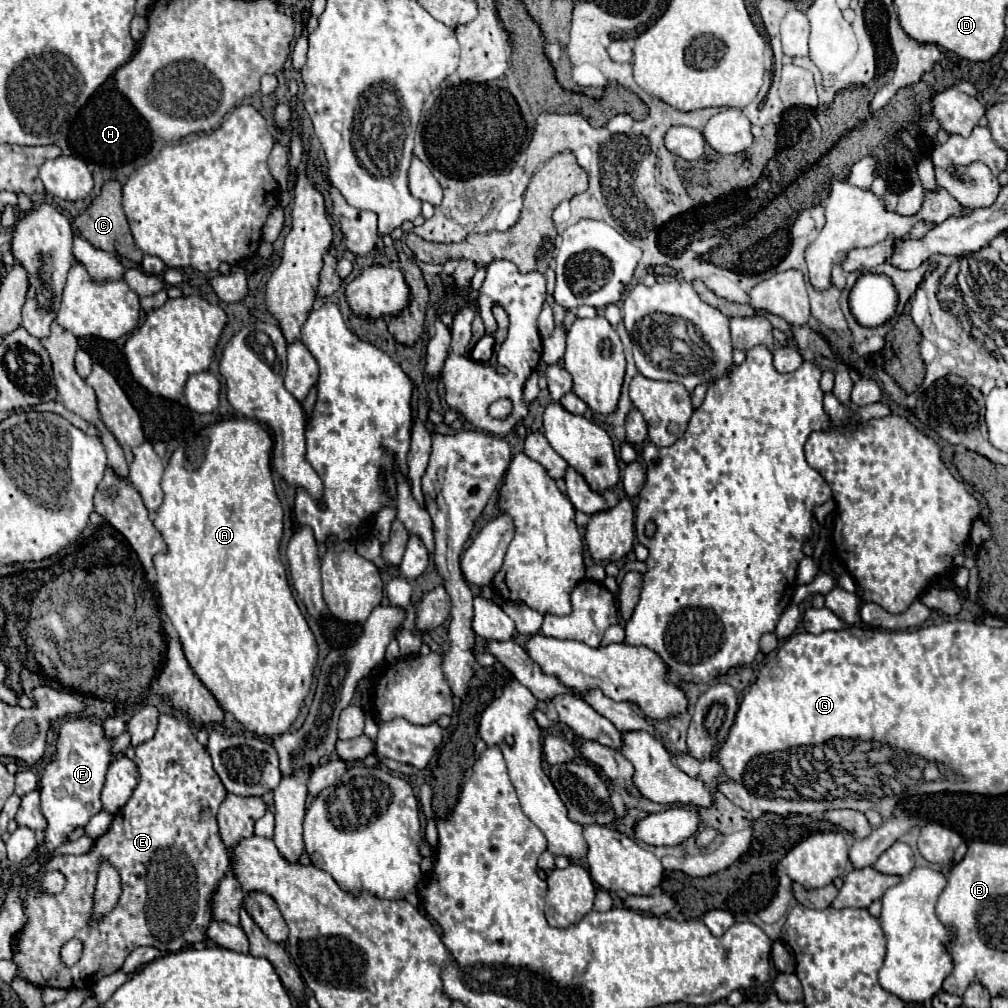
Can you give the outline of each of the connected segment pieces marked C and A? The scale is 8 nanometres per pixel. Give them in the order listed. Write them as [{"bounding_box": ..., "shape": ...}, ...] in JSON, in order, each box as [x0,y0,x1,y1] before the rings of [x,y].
[{"bounding_box":[74,182,144,264],"shape":[[[106,182],[100,196],[94,200],[94,204],[84,210],[78,218],[74,218],[74,226],[82,232],[82,236],[96,248],[100,250],[112,250],[116,252],[120,258],[126,258],[126,260],[132,260],[134,264],[140,264],[144,254],[136,248],[136,242],[130,234],[130,228],[128,228],[128,220],[124,216],[124,210],[122,210],[122,190],[120,190],[120,184],[118,182]]]},{"bounding_box":[154,418,318,740],"shape":[[[234,418],[234,420],[224,420],[224,422],[216,422],[208,428],[204,428],[200,434],[196,434],[194,438],[190,438],[186,444],[182,444],[170,458],[164,478],[162,478],[162,490],[164,490],[164,502],[154,518],[154,526],[160,530],[168,550],[166,554],[158,554],[158,558],[154,560],[154,568],[156,568],[156,576],[158,576],[158,592],[160,592],[160,604],[162,610],[166,612],[166,616],[170,618],[172,626],[176,628],[186,660],[190,662],[190,666],[194,668],[194,672],[198,674],[198,678],[204,682],[204,686],[216,696],[216,700],[224,706],[224,710],[232,712],[234,718],[252,734],[274,740],[278,736],[282,736],[284,732],[290,730],[290,726],[294,724],[294,720],[300,714],[300,708],[304,706],[304,698],[310,692],[310,684],[312,684],[312,672],[318,660],[318,644],[316,638],[306,622],[306,618],[302,616],[292,590],[288,586],[286,580],[286,570],[280,562],[280,538],[282,538],[282,506],[278,504],[278,496],[274,490],[274,482],[272,482],[272,470],[270,470],[270,452],[272,452],[272,438],[268,434],[268,430],[254,422],[254,420],[246,420],[246,418]]]}]

